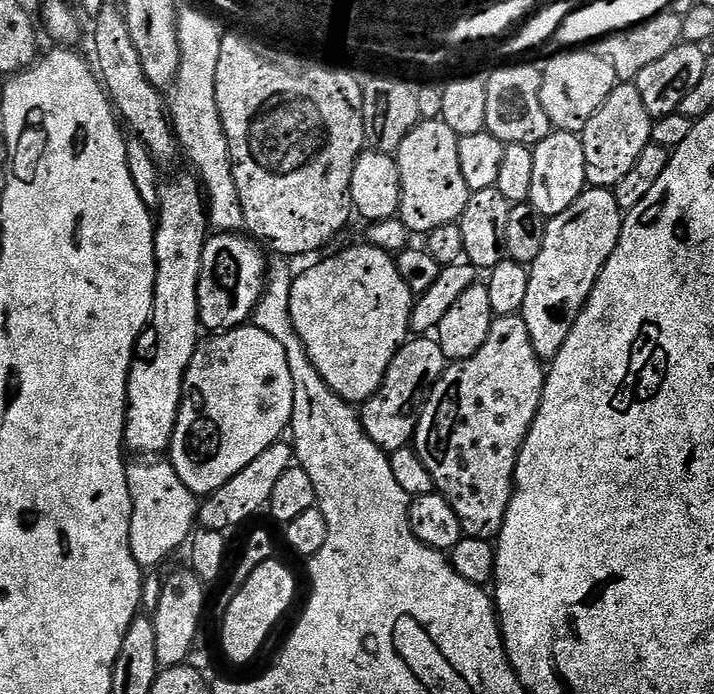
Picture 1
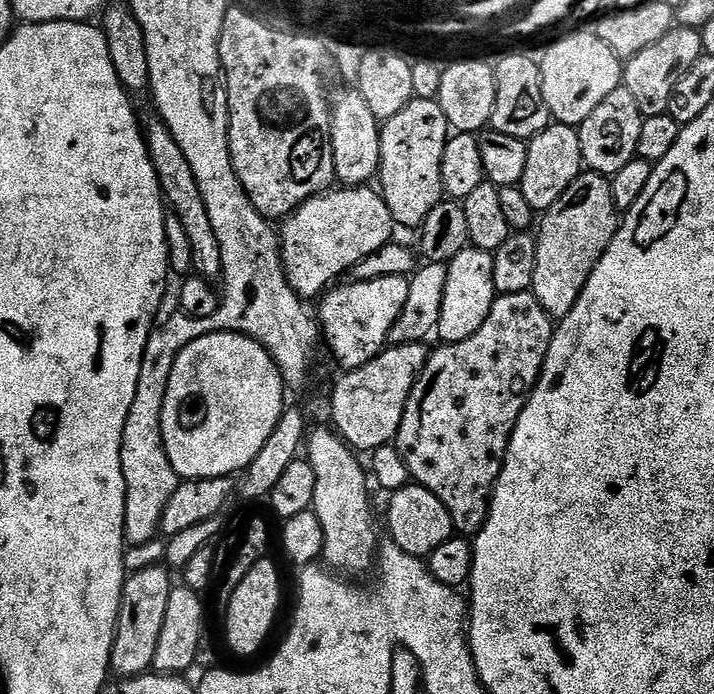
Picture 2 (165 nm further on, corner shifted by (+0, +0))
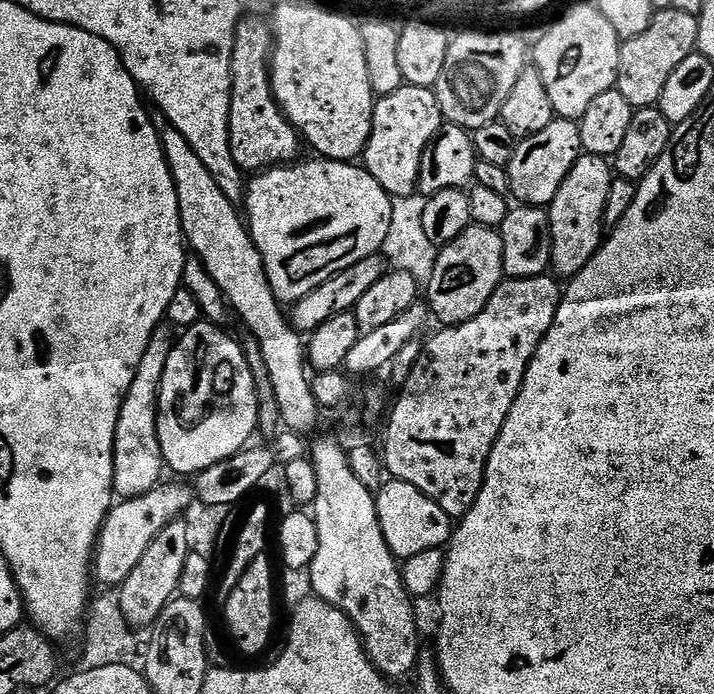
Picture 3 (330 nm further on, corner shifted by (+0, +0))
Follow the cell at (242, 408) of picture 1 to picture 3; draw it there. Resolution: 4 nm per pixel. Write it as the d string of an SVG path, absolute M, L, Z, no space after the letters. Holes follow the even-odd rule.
M201 322L183 329L182 335L184 336L175 341L172 346L172 352L166 358L166 366L164 372L160 376L160 409L158 410L158 442L162 446L162 458L165 465L169 469L172 468L177 472L177 477L180 478L192 478L197 473L205 471L208 467L214 466L215 463L222 462L224 459L230 459L230 457L237 455L239 452L249 447L251 436L257 435L257 424L259 422L258 410L258 394L255 393L254 378L252 377L254 368L253 365L248 365L248 360L244 357L244 352L240 349L240 344L236 340L231 340L230 337L224 333L223 327L217 326L209 322Z

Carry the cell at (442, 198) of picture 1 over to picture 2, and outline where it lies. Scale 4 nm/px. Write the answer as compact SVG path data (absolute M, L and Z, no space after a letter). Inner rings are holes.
M413 99L394 118L383 121L380 129L380 170L378 188L382 193L386 206L392 215L393 225L419 229L424 220L445 199L444 183L442 182L442 154L446 150L446 142L450 135L450 125L446 114L442 114L439 99Z

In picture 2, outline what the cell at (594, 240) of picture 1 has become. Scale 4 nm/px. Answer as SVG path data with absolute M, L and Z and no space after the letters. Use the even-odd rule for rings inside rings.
M581 171L566 194L543 213L541 220L544 221L540 224L540 232L535 233L536 265L530 290L542 310L559 322L574 310L574 302L578 302L594 266L598 266L602 254L620 229L621 217L614 206L611 179L596 172Z

